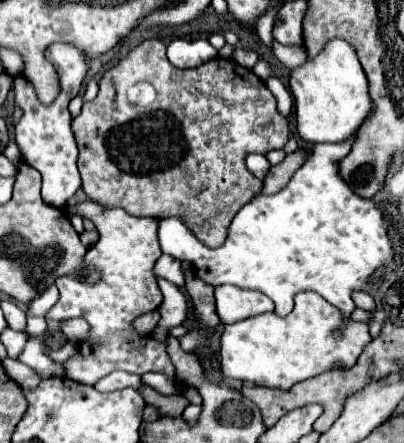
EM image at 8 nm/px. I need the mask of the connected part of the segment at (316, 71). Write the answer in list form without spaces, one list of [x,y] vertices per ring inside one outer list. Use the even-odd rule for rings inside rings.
[[[343,40],[327,42],[321,54],[295,68],[291,72],[289,84],[295,96],[297,134],[303,142],[337,144],[349,140],[365,122],[373,106],[369,96],[369,80],[365,78],[357,54]]]

